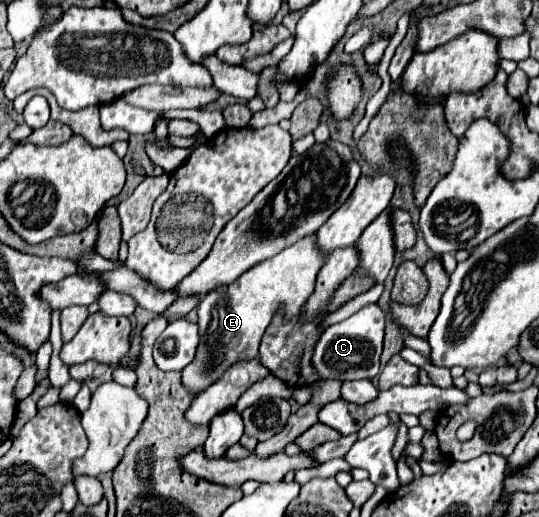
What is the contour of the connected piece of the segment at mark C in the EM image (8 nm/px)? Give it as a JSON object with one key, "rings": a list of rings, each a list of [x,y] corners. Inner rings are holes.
{"rings":[[[367,305],[349,319],[327,327],[315,347],[313,365],[321,379],[373,379],[379,373],[379,357],[383,351],[385,315],[379,305]]]}

